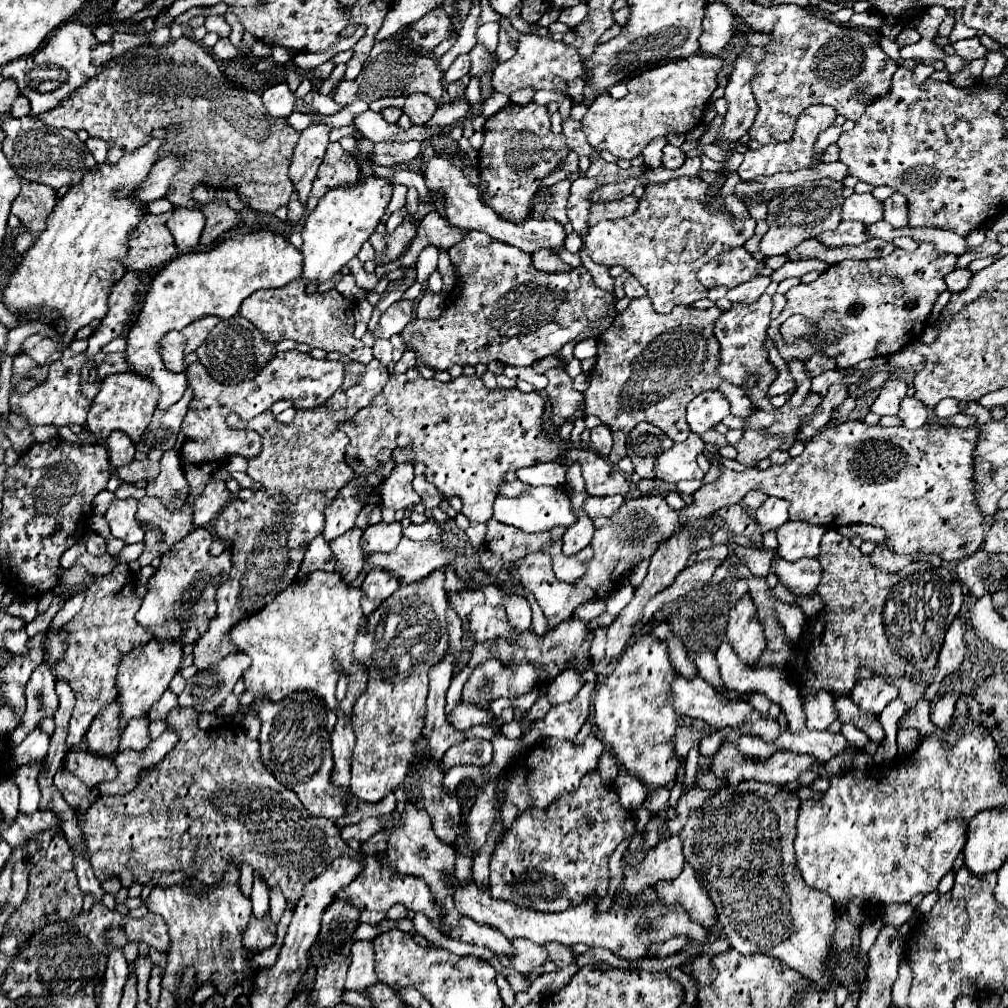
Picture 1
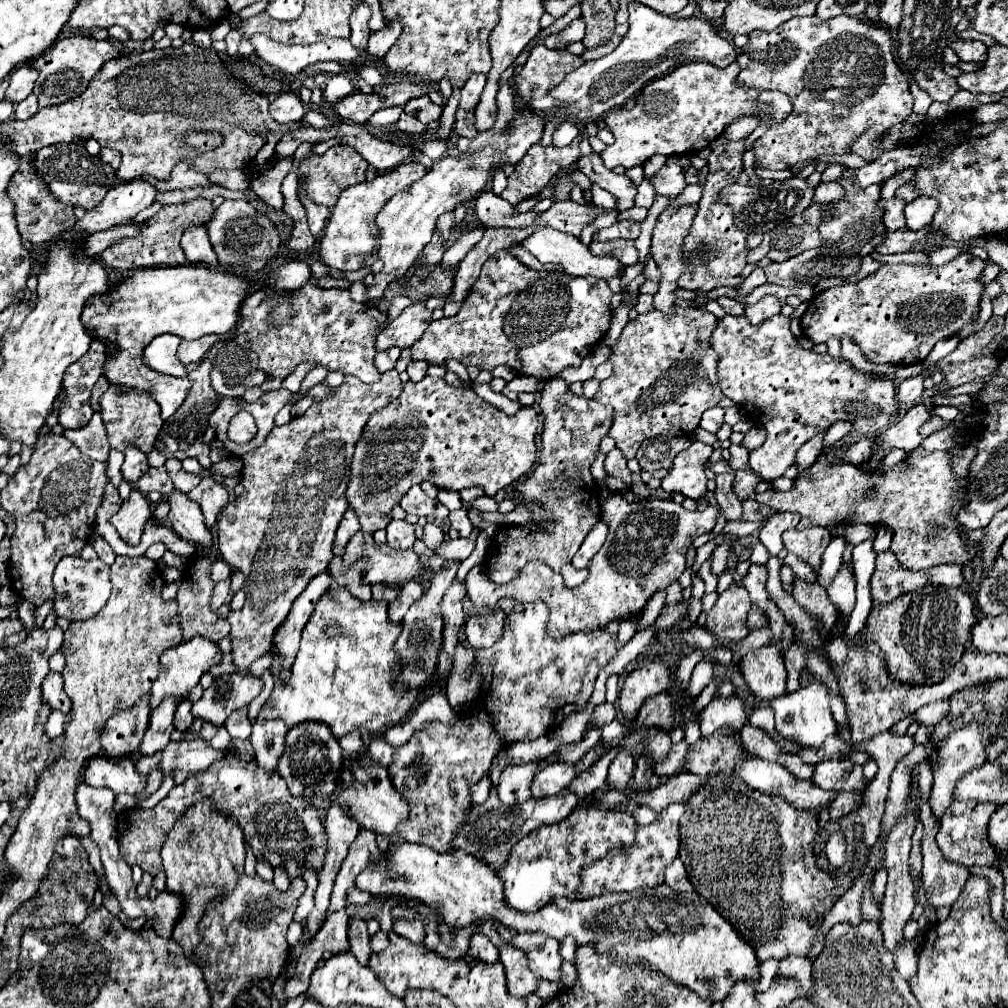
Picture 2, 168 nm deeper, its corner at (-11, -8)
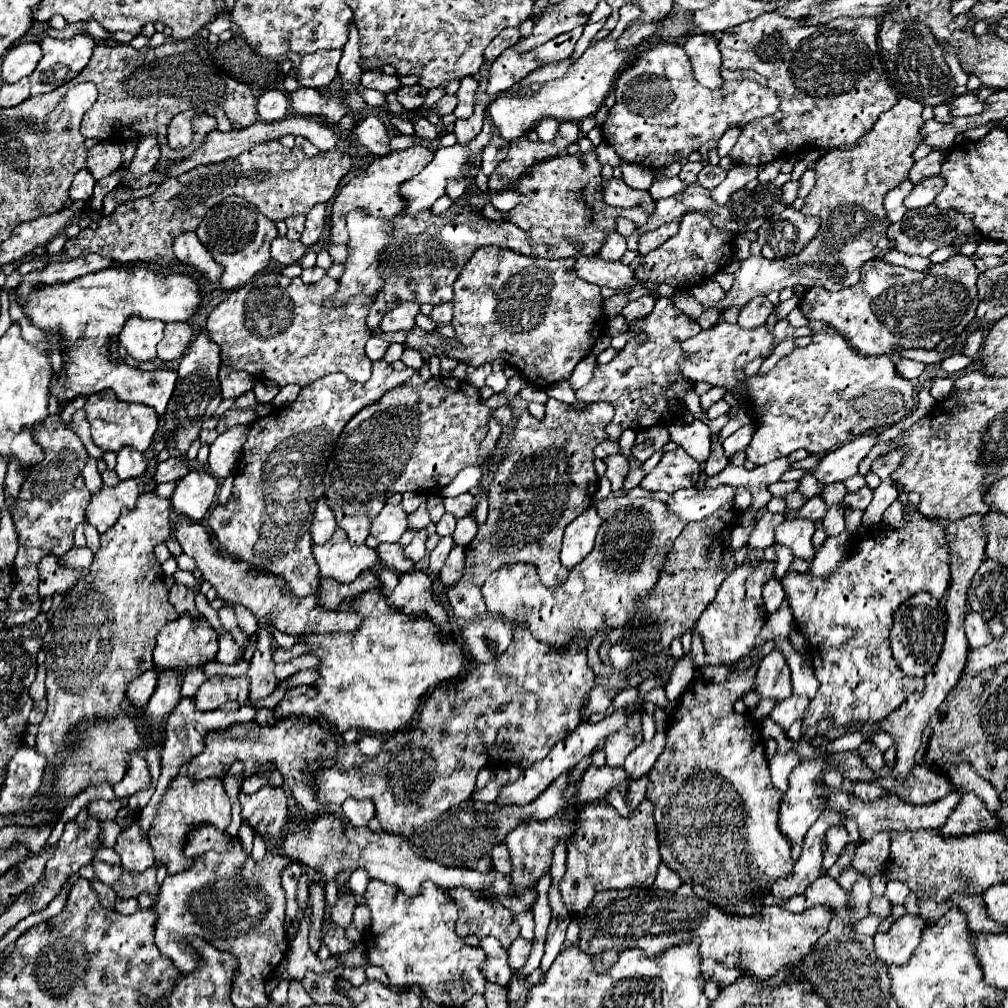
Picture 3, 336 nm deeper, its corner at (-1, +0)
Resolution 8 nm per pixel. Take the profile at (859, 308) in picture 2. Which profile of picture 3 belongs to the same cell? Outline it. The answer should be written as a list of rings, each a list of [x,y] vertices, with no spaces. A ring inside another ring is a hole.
[[[954,255],[926,271],[910,271],[884,261],[870,261],[860,273],[860,283],[854,287],[834,293],[822,287],[808,289],[800,301],[800,309],[808,319],[822,321],[848,337],[850,345],[862,355],[892,355],[894,345],[906,349],[936,349],[942,339],[958,337],[976,317],[978,271],[974,261],[966,255]]]

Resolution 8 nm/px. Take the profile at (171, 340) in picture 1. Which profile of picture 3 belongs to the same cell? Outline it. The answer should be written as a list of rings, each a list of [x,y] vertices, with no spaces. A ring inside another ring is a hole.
[[[130,317],[122,329],[120,345],[126,347],[126,353],[136,361],[150,361],[156,357],[156,345],[164,337],[164,323],[158,319],[140,319]]]

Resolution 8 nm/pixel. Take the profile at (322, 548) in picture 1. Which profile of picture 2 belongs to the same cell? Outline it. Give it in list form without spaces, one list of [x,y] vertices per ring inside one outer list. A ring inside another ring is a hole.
[[[328,571],[318,573],[308,583],[304,593],[300,593],[300,597],[294,601],[286,621],[280,625],[280,629],[276,629],[274,647],[276,647],[278,655],[284,659],[284,679],[290,673],[288,665],[294,663],[294,657],[296,657],[296,651],[300,645],[300,633],[302,633],[304,625],[308,623],[308,617],[314,613],[316,603],[330,589],[330,585],[332,585],[332,579],[328,577]]]

